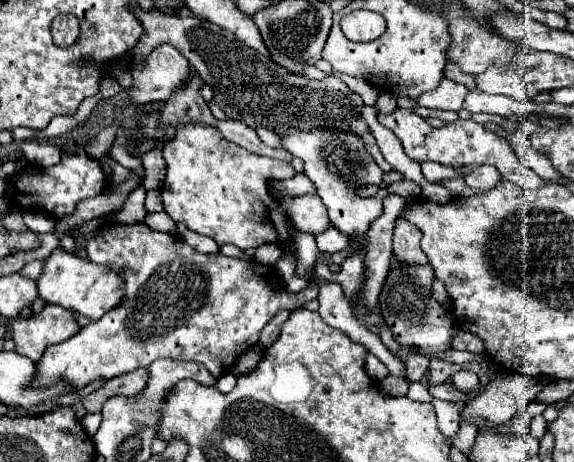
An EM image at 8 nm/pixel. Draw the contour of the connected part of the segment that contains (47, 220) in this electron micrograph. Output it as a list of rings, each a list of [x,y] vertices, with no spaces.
[[[24,211],[22,219],[36,233],[48,233],[54,227],[54,219],[50,215],[40,215],[40,211]]]

